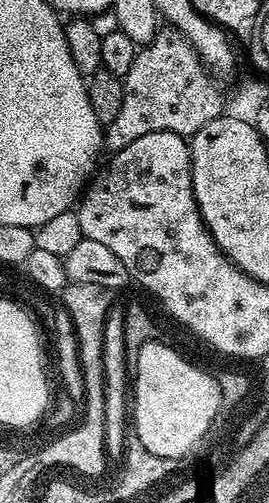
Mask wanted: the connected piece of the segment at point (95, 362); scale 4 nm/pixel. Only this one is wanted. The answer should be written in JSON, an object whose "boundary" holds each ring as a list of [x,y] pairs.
{"boundary":[[[70,281],[64,286],[64,290],[59,292],[58,299],[66,313],[70,313],[70,321],[76,334],[80,372],[84,378],[82,415],[88,423],[80,428],[80,431],[76,431],[76,434],[57,443],[59,449],[53,452],[52,462],[54,461],[58,467],[72,466],[80,475],[100,475],[104,471],[104,466],[109,466],[110,463],[108,453],[104,449],[104,414],[108,396],[108,386],[104,380],[104,338],[106,317],[114,305],[114,295],[102,285],[82,285]]]}

